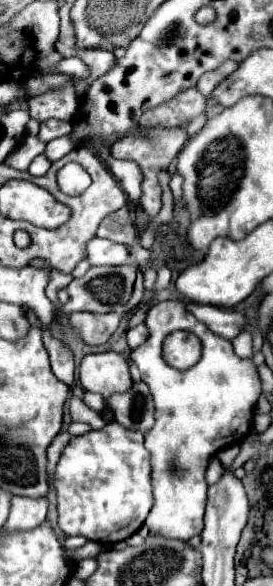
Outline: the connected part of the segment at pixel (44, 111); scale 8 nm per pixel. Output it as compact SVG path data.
M73 81L59 91L49 91L45 95L29 99L31 117L37 121L47 121L47 119L71 121L77 113L77 107L79 107L79 99L75 95Z

